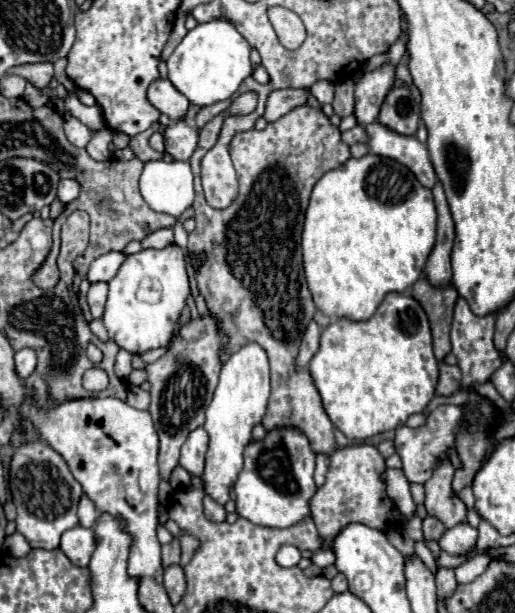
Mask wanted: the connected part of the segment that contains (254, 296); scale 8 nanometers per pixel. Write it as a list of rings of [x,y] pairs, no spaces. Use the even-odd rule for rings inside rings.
[[[254,92],[240,94],[228,112],[216,116],[200,130],[198,148],[190,158],[196,190],[196,228],[188,236],[188,252],[206,252],[206,262],[196,270],[196,282],[210,316],[218,322],[218,330],[226,338],[220,362],[224,364],[232,352],[238,352],[250,342],[260,344],[268,354],[272,398],[278,400],[268,400],[262,426],[266,430],[298,426],[308,438],[314,454],[330,456],[338,450],[334,426],[324,412],[310,372],[294,370],[294,358],[304,328],[308,328],[316,312],[304,278],[300,234],[312,186],[326,172],[344,164],[350,158],[350,150],[340,140],[340,130],[328,122],[322,110],[298,106],[280,120],[268,124],[264,130],[250,130],[234,136],[230,154],[238,172],[240,194],[226,210],[210,208],[200,184],[200,162],[216,144],[224,120],[228,116],[246,116],[252,112],[256,108],[256,98]]]

